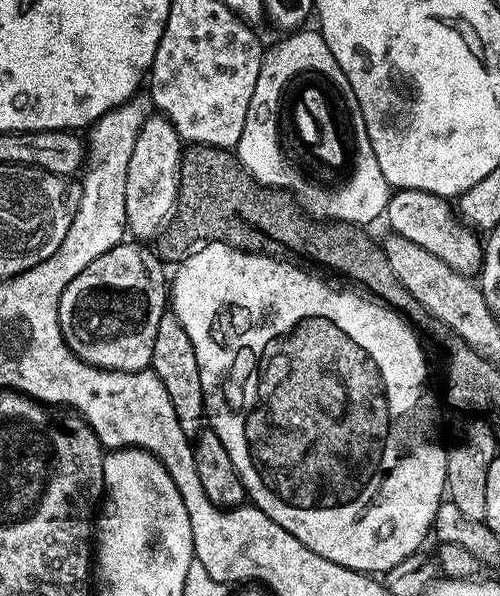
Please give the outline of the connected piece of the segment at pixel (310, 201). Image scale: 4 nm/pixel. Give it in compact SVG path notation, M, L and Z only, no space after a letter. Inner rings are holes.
M302 28L286 33L282 37L285 38L282 42L277 42L270 50L268 47L264 51L259 68L259 80L255 80L255 96L251 96L251 108L247 108L247 124L243 124L243 136L236 144L235 153L243 168L247 168L247 172L256 182L261 182L265 186L287 188L312 217L318 220L369 224L365 222L373 222L377 217L380 219L384 215L391 187L383 172L379 172L379 160L375 160L375 152L367 136L367 124L361 114L354 113L349 119L355 151L353 173L343 184L330 189L333 190L330 194L325 194L326 187L314 181L283 149L283 139L279 133L283 112L287 112L287 108L297 103L300 95L297 93L300 92L304 82L333 86L335 102L350 112L356 112L359 108L359 100L355 100L351 84L347 84L343 68L339 68L335 56L331 56L327 40L323 40L320 29L309 29Z

